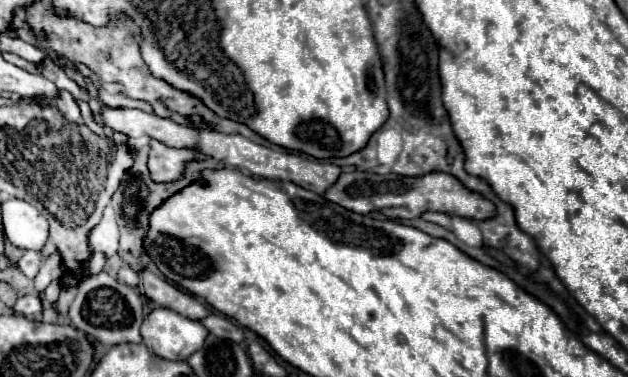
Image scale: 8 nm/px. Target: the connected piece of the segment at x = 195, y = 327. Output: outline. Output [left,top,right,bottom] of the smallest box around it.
[141,307,209,361]

